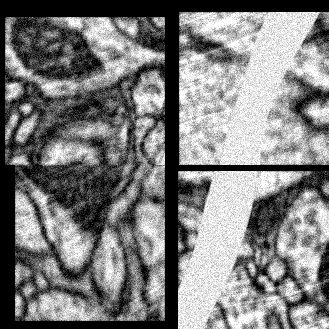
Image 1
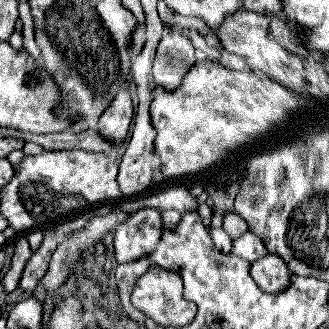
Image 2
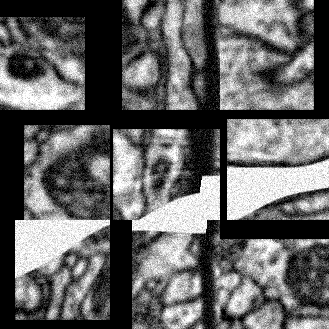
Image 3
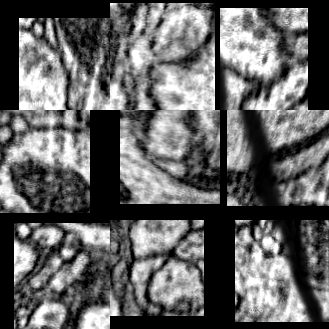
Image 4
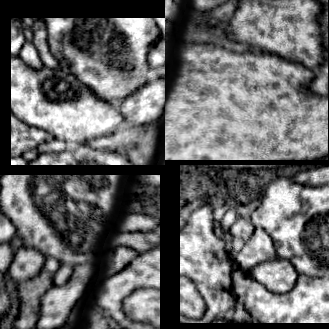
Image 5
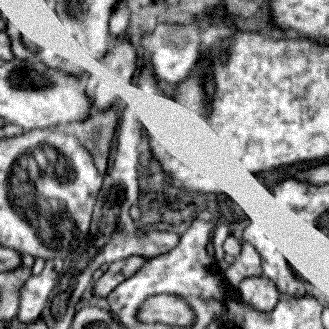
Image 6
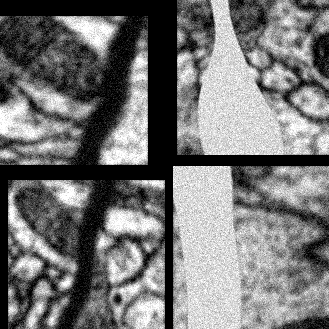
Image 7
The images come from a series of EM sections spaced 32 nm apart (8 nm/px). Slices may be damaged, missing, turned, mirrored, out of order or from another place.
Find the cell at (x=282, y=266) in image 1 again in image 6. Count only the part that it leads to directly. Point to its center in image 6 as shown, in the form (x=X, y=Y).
(x=232, y=247)

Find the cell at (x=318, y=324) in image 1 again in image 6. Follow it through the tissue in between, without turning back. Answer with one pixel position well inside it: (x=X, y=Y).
(x=261, y=294)

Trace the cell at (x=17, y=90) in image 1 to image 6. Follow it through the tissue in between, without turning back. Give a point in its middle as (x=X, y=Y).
(x=4, y=259)

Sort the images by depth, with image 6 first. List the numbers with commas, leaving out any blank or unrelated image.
6, 5, 3, 7, 2, 4, 1

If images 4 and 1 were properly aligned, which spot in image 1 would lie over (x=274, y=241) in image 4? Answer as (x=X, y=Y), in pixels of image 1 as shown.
(x=267, y=278)

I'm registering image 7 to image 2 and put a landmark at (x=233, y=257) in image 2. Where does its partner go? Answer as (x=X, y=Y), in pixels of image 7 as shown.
(x=267, y=88)

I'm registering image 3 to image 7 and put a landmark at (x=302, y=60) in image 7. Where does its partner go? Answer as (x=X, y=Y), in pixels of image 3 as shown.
(x=272, y=277)

